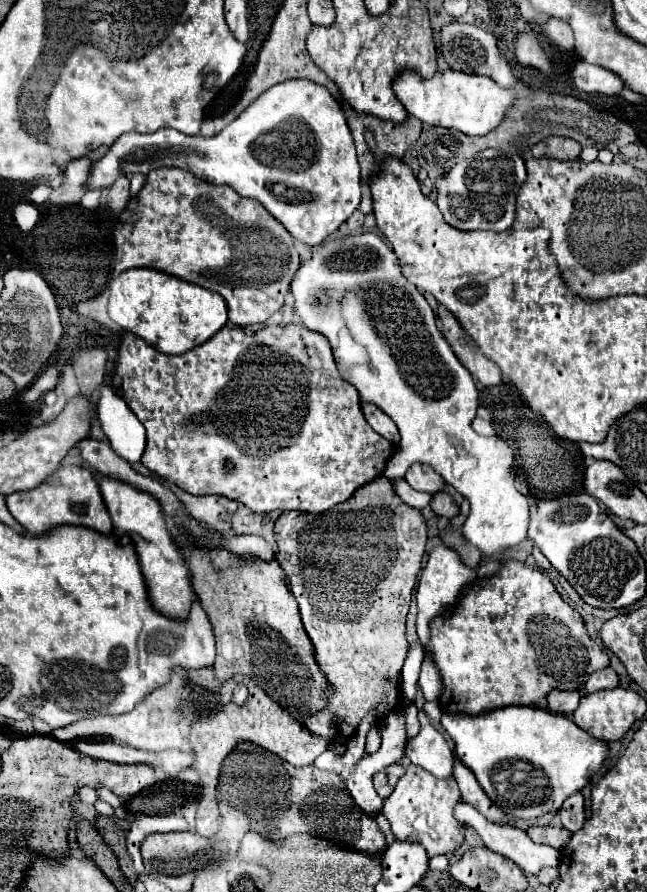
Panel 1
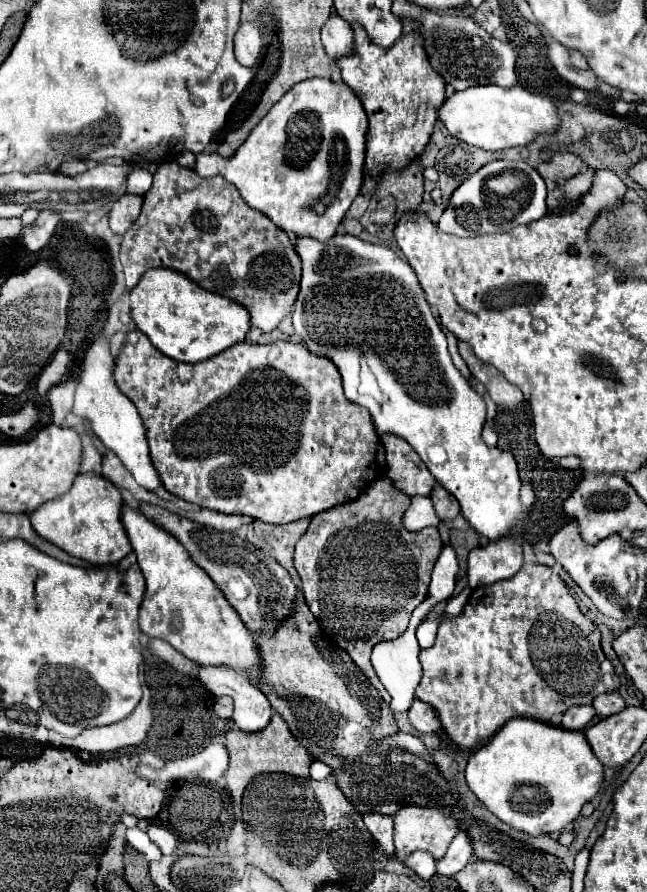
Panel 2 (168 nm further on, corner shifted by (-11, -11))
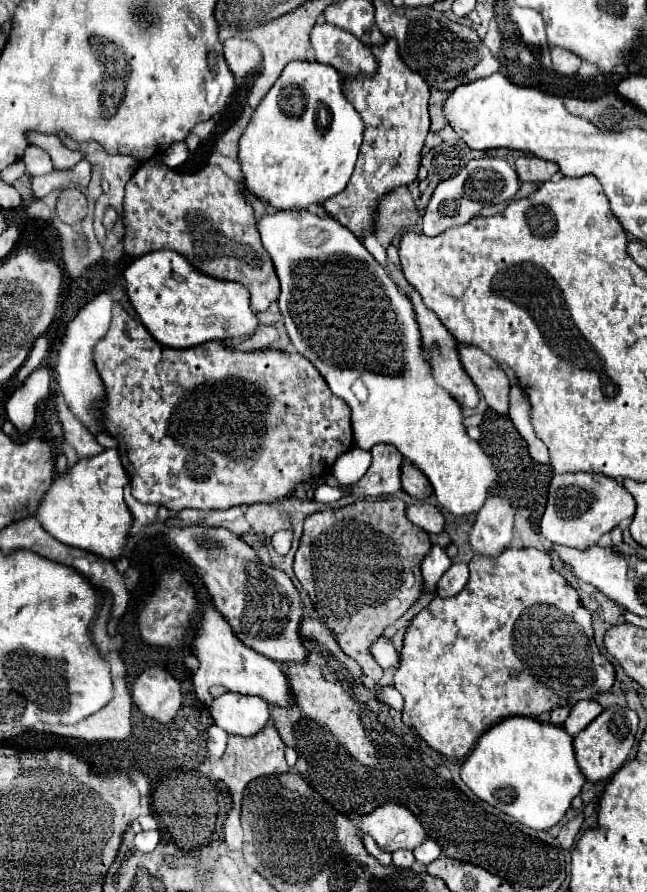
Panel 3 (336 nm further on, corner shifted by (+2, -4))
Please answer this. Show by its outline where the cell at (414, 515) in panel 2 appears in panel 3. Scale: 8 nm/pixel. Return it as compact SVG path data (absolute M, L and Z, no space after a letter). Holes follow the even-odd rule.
M427 502L409 504L407 506L407 518L429 534L439 534L445 530L445 518L443 518L441 510L433 504L427 504Z

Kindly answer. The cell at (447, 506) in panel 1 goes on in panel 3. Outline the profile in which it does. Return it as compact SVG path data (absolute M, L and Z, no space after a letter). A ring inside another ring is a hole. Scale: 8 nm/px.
M407 460L401 466L401 486L409 496L417 500L427 500L427 496L433 492L427 476L415 464Z

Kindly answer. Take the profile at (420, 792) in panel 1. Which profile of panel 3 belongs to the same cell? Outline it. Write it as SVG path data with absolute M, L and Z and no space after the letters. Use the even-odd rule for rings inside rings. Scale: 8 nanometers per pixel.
M393 802L383 804L371 814L363 816L359 830L361 834L371 836L385 852L395 852L401 848L413 850L427 838L423 826L417 822L411 810Z

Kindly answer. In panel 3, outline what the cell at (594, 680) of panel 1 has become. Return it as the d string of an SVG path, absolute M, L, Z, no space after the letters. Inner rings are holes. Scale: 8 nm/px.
M581 700L571 708L569 718L565 720L563 728L567 730L569 736L575 738L575 734L579 734L583 728L587 728L587 724L591 724L599 714L601 714L601 706L597 700Z

